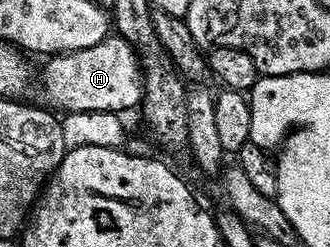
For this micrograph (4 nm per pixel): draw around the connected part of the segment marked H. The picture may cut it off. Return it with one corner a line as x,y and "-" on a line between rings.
110,35
97,47
56,56
48,63
38,88
40,102
46,108
63,107
69,113
125,115
127,111
135,111
144,101
143,72
137,52
118,35

